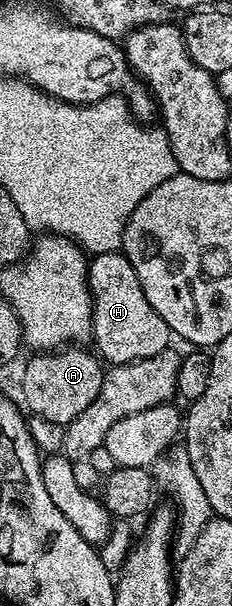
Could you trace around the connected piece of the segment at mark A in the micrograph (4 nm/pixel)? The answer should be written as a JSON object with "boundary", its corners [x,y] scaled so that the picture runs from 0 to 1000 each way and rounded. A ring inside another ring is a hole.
{"boundary":[[[267,573],[164,581],[91,616],[86,660],[99,668],[108,660],[103,673],[138,686],[289,703],[341,691],[384,667],[409,665],[409,652],[427,652],[427,639],[444,639],[453,611],[457,604],[427,594],[422,584],[401,579],[379,583],[366,573]]]}

